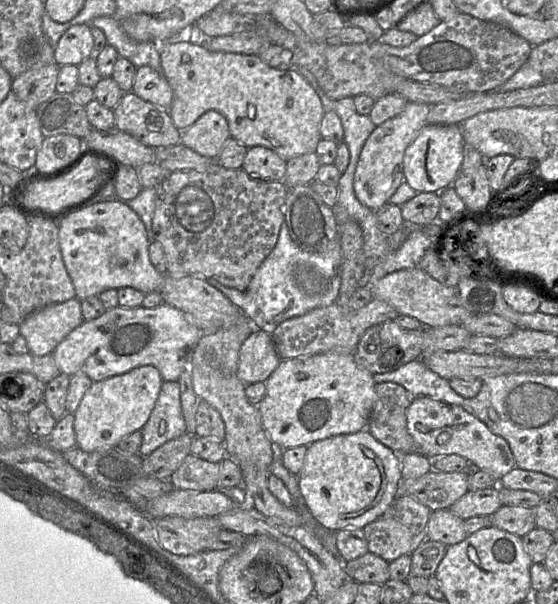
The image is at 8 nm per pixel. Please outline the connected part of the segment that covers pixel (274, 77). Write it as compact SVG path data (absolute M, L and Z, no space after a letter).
M193 30L184 38L159 45L162 72L172 91L173 101L168 113L177 129L183 131L195 123L205 112L215 110L227 120L230 137L247 148L267 148L285 161L316 152L320 139L320 123L325 113L322 102L312 86L296 68L278 70L264 63L258 55L242 55L209 51L195 40Z

